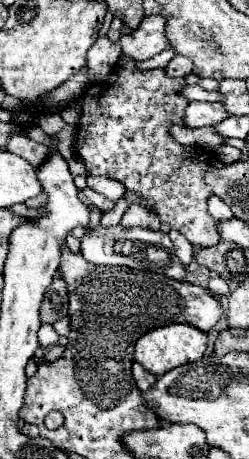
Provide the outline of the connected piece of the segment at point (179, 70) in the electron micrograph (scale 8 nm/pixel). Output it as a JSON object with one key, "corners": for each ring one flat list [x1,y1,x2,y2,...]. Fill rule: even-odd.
{"corners":[[176,55,176,57,168,63,166,73,168,73,170,77,186,77,186,75,192,73,192,67,194,67,192,59,182,57,182,55]]}

